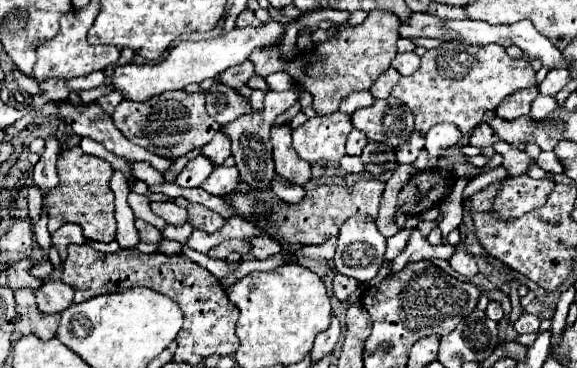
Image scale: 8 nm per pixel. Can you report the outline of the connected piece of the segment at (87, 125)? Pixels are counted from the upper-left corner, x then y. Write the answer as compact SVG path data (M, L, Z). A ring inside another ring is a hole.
M58 100L56 104L58 104L58 110L60 110L60 118L66 120L66 124L70 124L72 130L74 130L78 136L88 136L88 138L100 142L106 150L114 152L116 156L124 158L126 162L148 162L152 168L156 168L156 170L162 172L162 174L166 174L166 172L174 166L174 160L162 158L162 156L154 156L152 152L148 152L148 150L144 150L144 148L140 148L140 146L134 146L130 140L126 140L126 138L122 136L122 132L114 126L112 116L106 114L98 102L90 102L90 104L82 102L82 104L78 106L78 104L72 104L70 100Z

